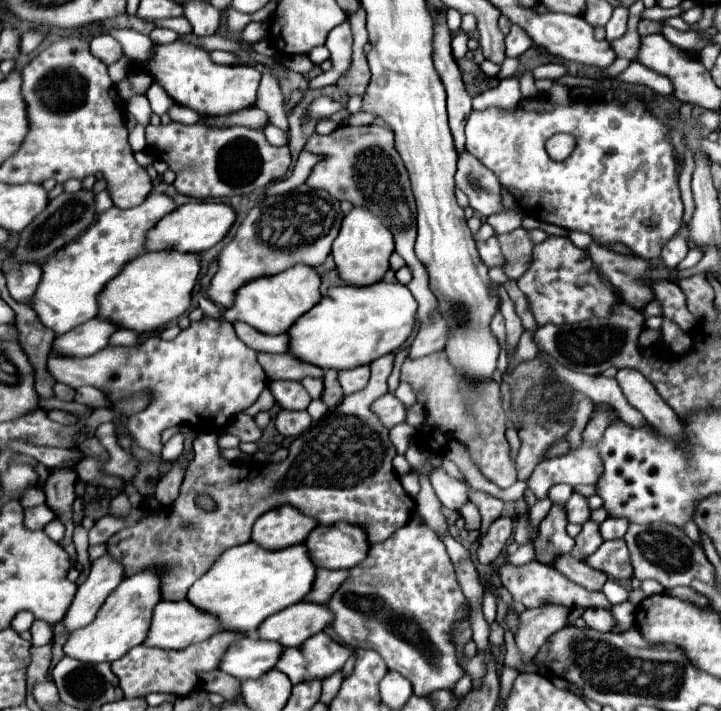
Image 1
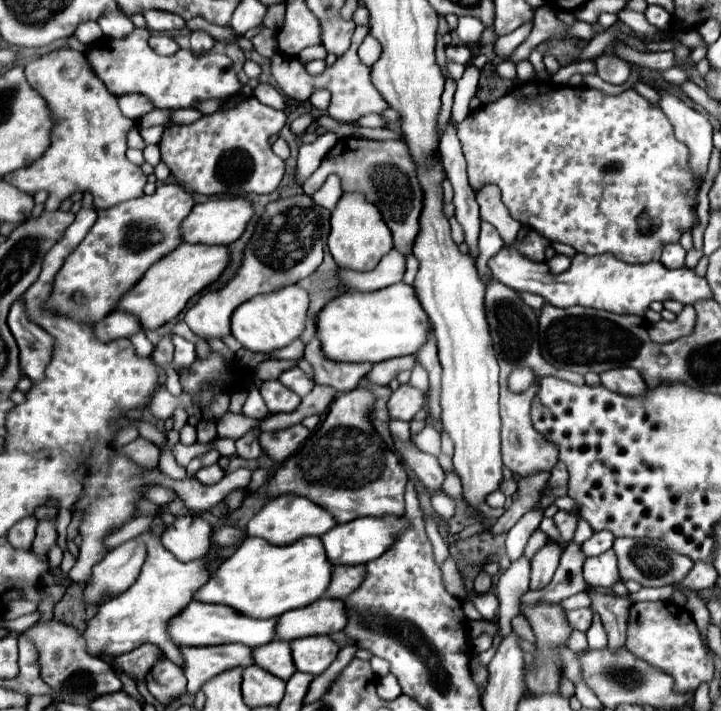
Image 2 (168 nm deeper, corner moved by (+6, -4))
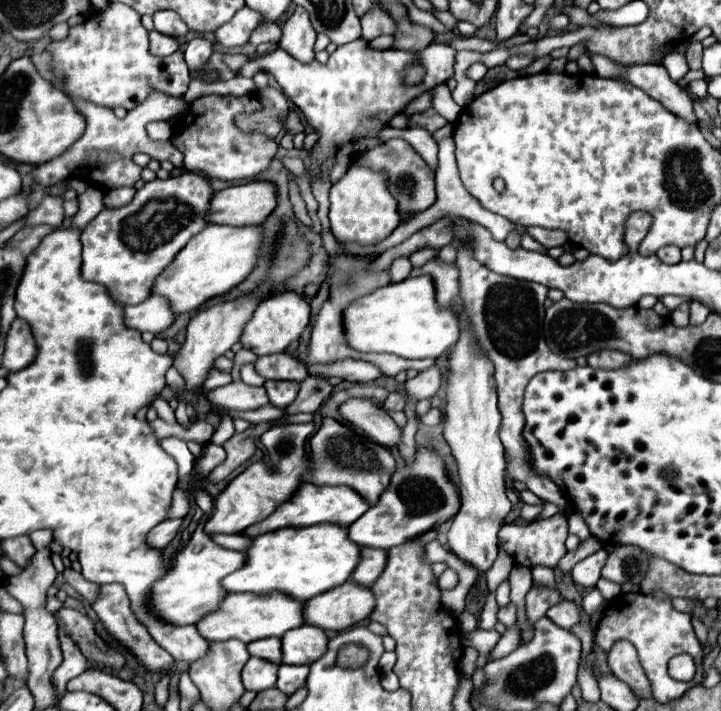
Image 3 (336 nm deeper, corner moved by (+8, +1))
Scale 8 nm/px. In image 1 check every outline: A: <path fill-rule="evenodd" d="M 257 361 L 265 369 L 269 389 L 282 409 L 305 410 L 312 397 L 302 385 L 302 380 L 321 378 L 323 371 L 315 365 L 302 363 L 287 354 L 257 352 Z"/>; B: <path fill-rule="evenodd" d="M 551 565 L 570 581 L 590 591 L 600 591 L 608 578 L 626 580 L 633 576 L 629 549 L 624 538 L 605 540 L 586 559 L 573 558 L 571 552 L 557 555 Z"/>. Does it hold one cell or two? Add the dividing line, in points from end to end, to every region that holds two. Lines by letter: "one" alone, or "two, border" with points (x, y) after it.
A: two, border (269, 382), (274, 379), (292, 379), (300, 382)
B: two, border (585, 559), (584, 561), (588, 565), (601, 570), (608, 577)

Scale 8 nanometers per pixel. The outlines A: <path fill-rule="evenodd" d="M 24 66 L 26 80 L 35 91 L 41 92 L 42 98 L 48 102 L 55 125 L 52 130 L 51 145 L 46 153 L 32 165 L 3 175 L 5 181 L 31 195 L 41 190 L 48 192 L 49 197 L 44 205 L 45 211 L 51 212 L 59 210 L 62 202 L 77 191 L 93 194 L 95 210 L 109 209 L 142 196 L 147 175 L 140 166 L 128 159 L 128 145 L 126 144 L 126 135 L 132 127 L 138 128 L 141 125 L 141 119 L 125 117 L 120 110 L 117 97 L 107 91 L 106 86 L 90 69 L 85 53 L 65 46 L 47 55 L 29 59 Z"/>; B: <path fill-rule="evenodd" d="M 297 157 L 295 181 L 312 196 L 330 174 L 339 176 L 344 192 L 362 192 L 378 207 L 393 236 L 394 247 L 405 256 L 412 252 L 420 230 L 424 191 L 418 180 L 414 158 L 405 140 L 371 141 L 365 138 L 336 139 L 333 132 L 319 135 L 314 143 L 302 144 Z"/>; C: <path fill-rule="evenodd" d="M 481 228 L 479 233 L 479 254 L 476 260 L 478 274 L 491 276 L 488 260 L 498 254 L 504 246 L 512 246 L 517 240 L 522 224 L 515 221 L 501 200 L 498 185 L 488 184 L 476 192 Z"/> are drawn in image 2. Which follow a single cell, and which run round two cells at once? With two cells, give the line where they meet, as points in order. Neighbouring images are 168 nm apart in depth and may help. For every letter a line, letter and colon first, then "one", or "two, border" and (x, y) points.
A: one
B: two, border (338, 140), (321, 162), (302, 184)
C: two, border (481, 220), (486, 220), (495, 228), (505, 245)

